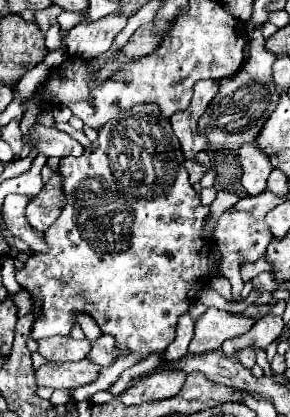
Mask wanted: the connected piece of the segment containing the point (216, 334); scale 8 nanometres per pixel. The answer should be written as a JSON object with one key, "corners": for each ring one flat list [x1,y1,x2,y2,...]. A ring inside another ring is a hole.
{"corners":[[207,308,195,322,195,334,189,344,189,354,205,354,217,350,223,340,245,334,253,326,255,318,243,318,241,314,229,314,217,308]]}

